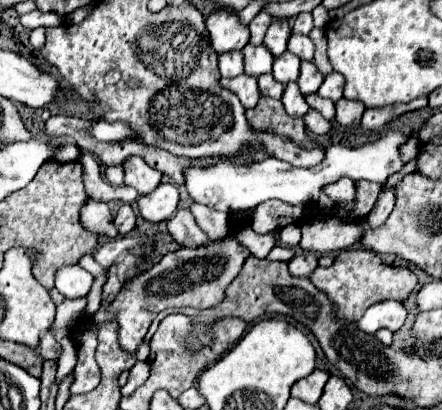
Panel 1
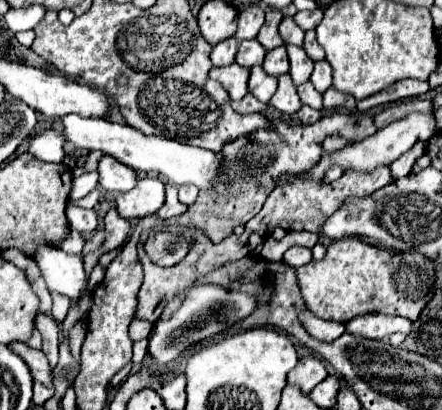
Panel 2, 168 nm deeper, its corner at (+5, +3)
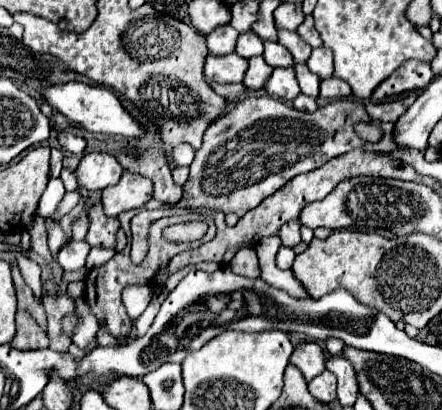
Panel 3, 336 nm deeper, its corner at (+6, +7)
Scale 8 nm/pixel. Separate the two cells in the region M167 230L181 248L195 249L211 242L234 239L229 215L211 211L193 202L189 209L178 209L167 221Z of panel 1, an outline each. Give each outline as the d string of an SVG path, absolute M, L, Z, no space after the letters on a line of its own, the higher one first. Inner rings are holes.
M193 202L189 207L198 226L209 236L211 242L234 239L235 231L230 225L229 215L223 212L211 211L210 208Z
M178 209L167 222L168 232L181 248L200 248L211 241L198 226L189 209Z

